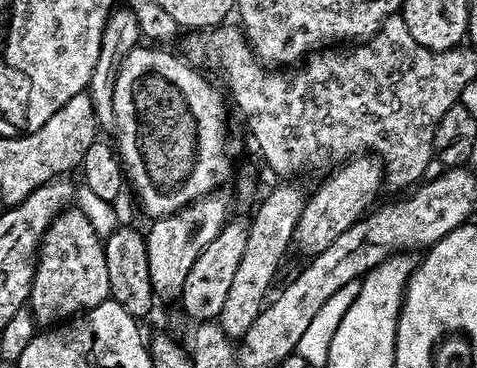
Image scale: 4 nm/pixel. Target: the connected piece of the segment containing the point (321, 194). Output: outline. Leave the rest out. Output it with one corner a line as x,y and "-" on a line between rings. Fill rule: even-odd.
372,155
350,157
344,165
336,166
326,177
329,178
314,193
308,194
303,215
299,215
299,223
295,223
292,248
308,255
319,254
331,247
331,243
335,243
335,239
339,239
347,227
360,221
374,208
378,200
377,192
383,189
383,166

